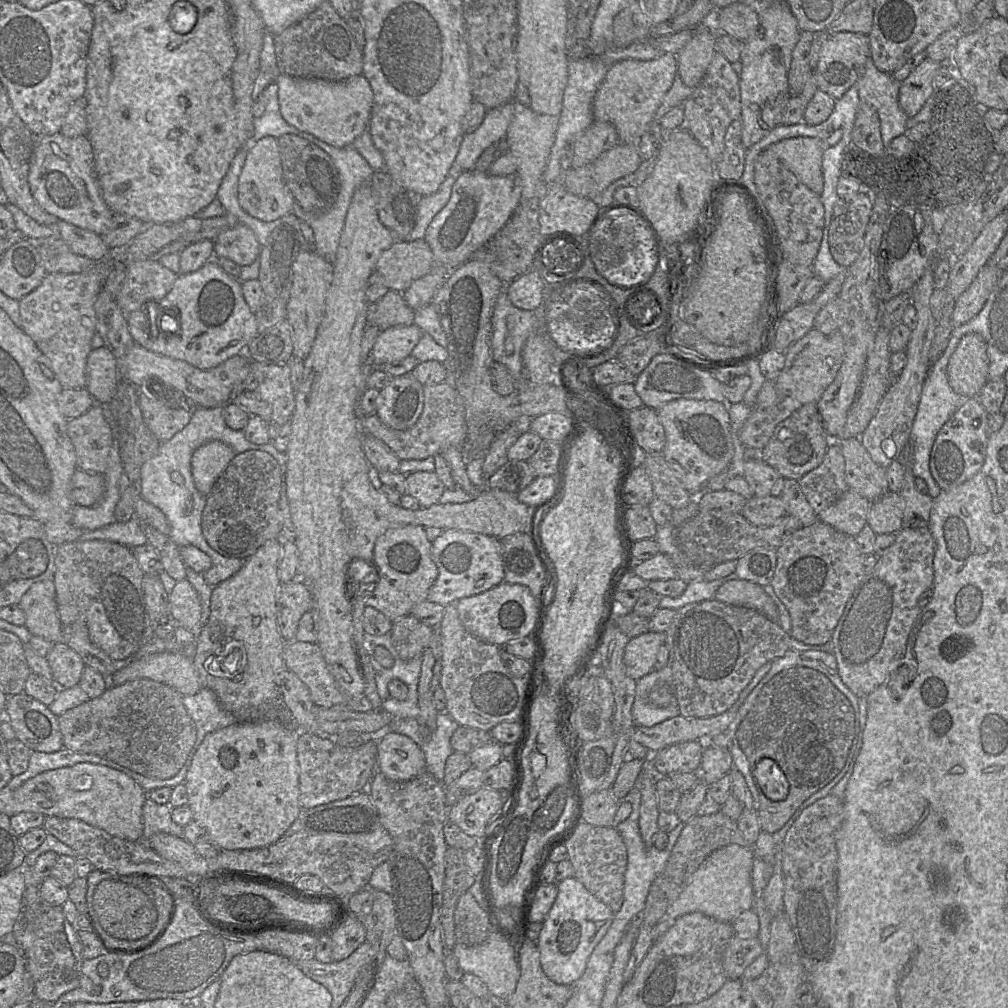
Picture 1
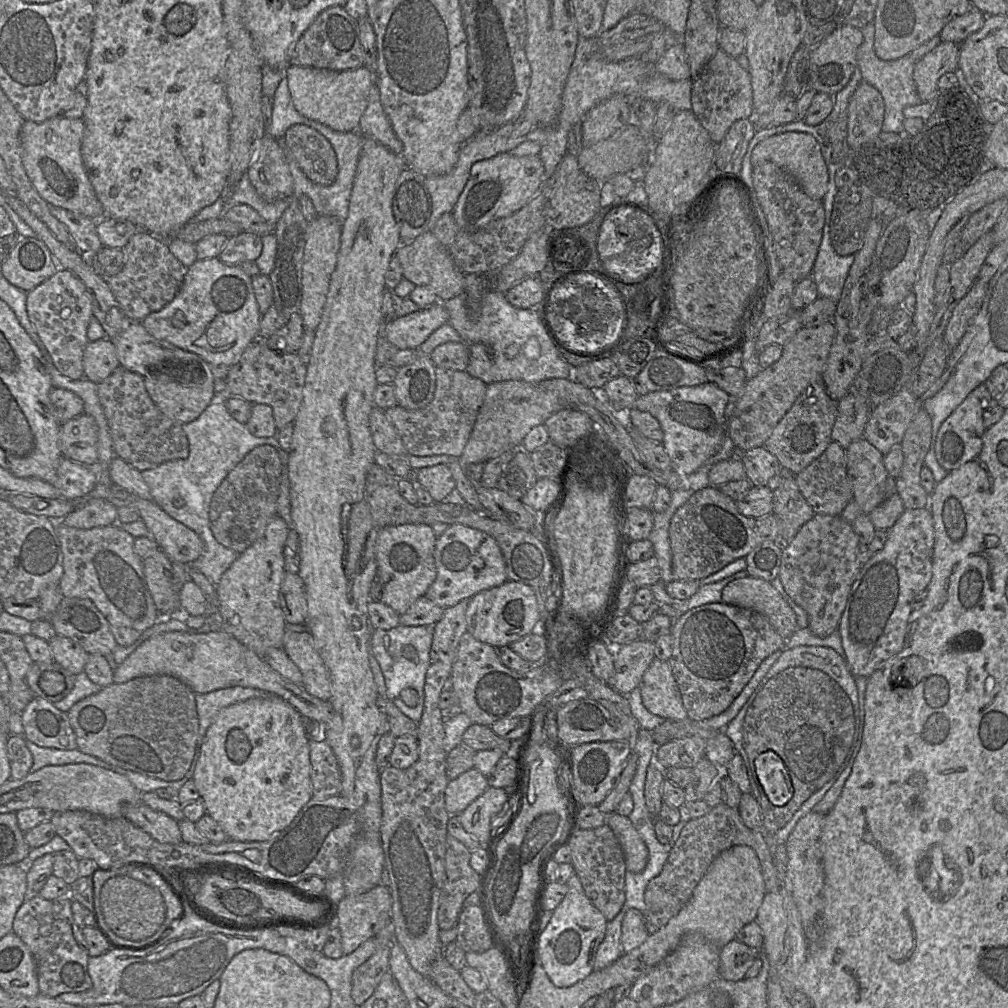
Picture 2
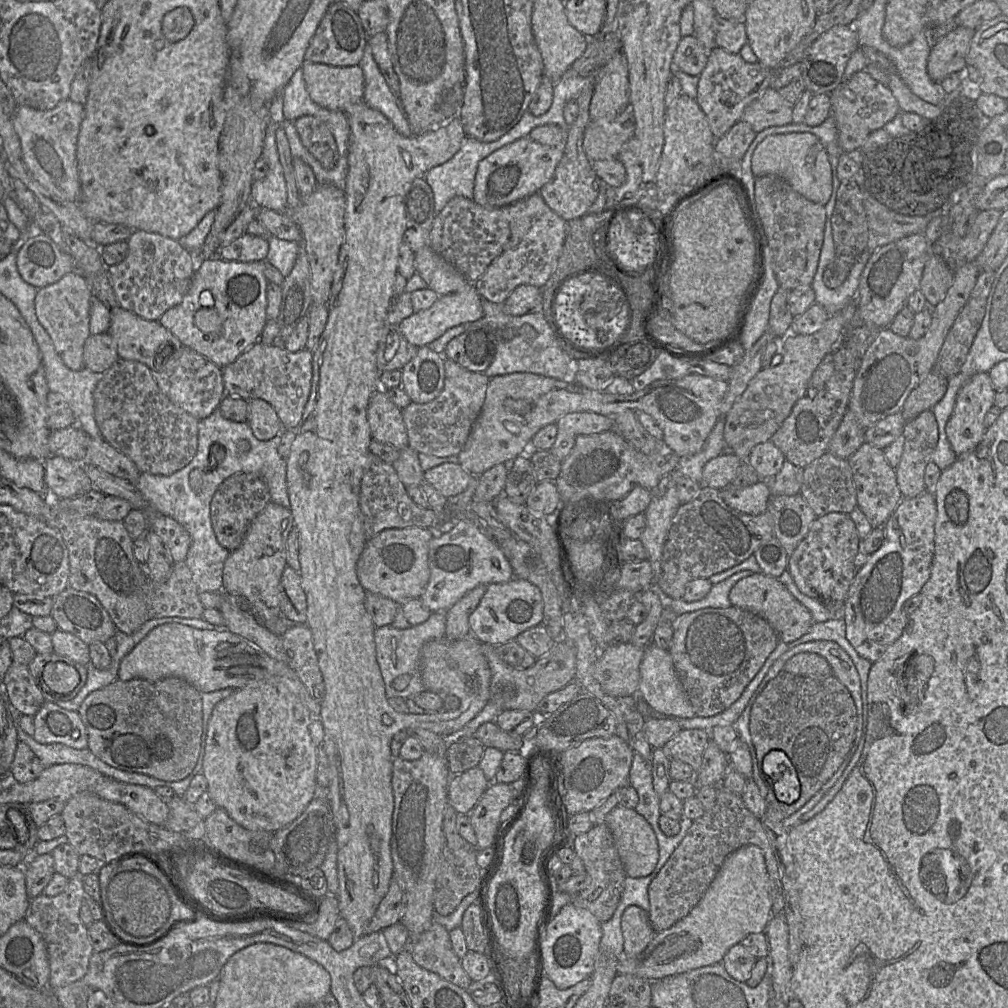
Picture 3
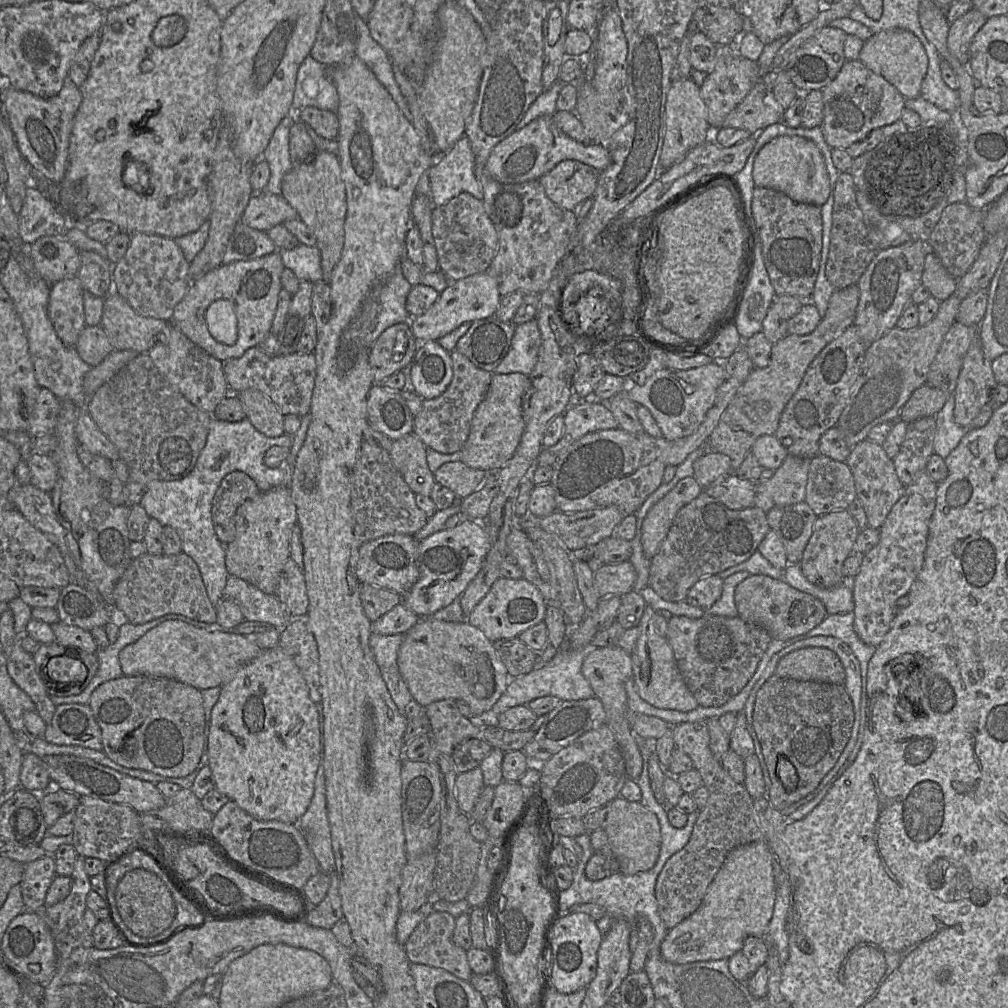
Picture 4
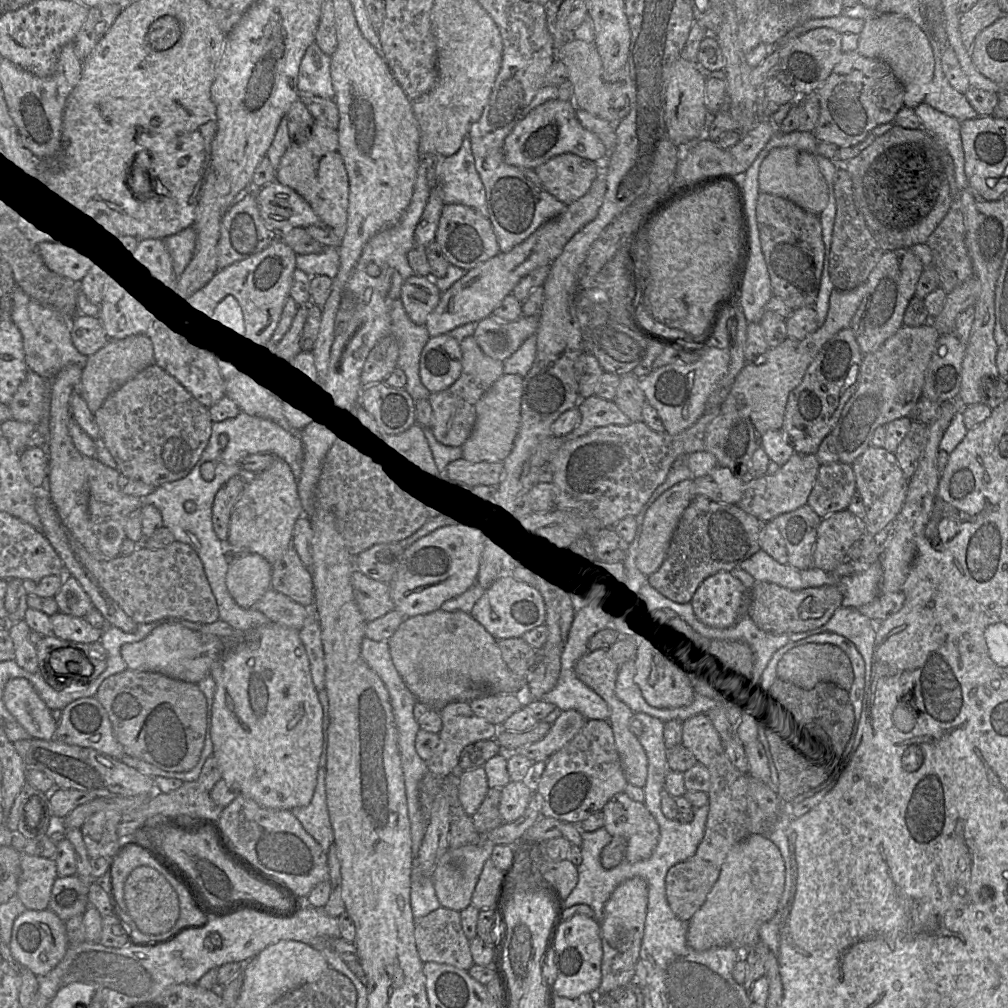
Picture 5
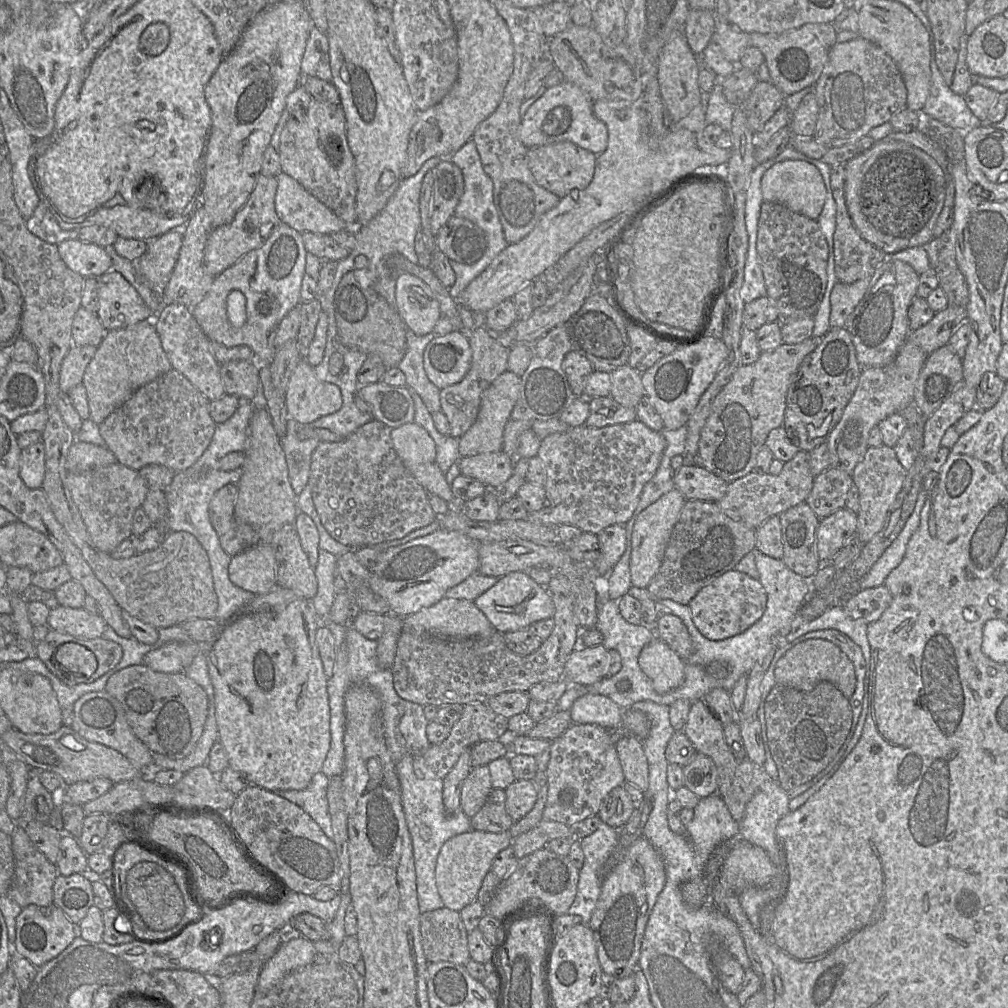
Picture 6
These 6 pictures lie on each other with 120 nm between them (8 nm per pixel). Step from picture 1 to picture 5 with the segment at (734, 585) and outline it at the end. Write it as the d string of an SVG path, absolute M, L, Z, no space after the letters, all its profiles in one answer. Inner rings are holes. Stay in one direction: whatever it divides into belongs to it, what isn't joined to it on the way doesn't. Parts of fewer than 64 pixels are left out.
M756 581L748 592L747 615L764 632L776 635L790 635L823 626L838 608L843 607L841 605L842 600L843 593L841 587L837 584L790 590L774 583Z

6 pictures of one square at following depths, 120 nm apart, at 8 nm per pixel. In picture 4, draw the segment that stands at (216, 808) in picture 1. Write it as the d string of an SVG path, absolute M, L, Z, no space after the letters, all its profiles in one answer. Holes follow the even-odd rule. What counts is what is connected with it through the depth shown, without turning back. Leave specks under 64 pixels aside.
M276 646L264 650L230 681L217 687L221 687L221 692L212 708L208 738L208 766L214 788L258 820L296 823L312 801L320 765L319 714L299 668L292 657Z

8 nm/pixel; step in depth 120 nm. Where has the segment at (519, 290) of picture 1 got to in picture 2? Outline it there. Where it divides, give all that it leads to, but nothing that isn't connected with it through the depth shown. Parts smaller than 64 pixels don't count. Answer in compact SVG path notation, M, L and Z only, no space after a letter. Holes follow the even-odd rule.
M538 275L516 282L505 295L508 302L516 308L537 309L542 305L548 291Z

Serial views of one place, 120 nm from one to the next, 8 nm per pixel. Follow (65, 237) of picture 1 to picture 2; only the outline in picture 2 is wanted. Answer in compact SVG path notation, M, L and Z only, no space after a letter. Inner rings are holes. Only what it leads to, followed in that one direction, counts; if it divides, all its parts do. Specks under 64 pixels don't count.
M49 205L51 214L64 224L72 246L85 257L93 257L102 247L96 232L96 221L79 213Z

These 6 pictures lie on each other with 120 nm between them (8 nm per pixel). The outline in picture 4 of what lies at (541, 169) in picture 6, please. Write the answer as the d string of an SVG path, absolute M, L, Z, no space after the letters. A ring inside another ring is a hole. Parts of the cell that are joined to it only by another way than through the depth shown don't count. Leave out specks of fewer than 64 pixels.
M563 160L554 168L542 175L539 180L548 198L556 205L574 210L586 199L592 198L598 183L599 171L577 160Z

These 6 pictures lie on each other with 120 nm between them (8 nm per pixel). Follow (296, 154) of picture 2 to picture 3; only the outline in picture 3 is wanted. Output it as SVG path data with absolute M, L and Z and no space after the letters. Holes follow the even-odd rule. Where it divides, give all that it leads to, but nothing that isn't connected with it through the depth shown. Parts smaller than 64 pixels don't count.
M301 116L294 126L302 145L325 170L333 169L339 154L335 139L325 123L313 116Z

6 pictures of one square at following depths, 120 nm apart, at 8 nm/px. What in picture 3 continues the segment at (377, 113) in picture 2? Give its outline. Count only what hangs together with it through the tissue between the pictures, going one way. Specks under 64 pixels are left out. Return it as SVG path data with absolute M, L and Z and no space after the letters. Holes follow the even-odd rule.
M368 42L358 65L364 74L364 102L370 108L382 113L399 134L404 137L411 137L412 132L398 96L394 95L388 86L374 60L371 46Z

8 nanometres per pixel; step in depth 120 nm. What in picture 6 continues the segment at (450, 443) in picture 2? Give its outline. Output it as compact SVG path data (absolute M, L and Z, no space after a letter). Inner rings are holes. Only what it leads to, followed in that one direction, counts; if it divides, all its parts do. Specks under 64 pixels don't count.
M485 326L475 327L472 331L467 331L466 334L472 350L470 369L460 382L440 389L441 411L449 422L449 435L456 439L464 435L475 422L484 390L507 370L510 350L510 347L502 345Z

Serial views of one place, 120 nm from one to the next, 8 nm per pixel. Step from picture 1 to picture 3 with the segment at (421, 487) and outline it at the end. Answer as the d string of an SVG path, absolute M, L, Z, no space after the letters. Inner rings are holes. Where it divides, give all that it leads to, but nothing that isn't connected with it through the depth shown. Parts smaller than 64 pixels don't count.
M444 463L424 472L424 482L449 498L464 492L474 476L459 463Z

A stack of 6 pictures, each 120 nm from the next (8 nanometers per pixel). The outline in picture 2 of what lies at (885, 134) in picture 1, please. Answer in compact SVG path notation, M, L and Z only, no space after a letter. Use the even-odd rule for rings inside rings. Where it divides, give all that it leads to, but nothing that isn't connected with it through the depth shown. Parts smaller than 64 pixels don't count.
M874 21L865 25L861 29L861 32L863 34L863 42L857 50L857 67L861 72L862 81L875 87L883 97L885 111L882 132L904 134L903 110L908 106L915 106L922 103L913 79L913 71L917 61L915 61L909 54L896 60L887 61L878 58L874 50Z

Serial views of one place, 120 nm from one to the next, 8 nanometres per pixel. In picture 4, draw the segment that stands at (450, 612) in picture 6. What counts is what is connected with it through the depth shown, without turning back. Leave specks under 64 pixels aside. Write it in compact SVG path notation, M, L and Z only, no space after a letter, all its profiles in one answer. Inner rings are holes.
M432 616L420 617L420 620L405 633L397 662L413 699L422 707L443 699L459 699L468 704L474 716L489 711L505 692L511 679L494 643L480 629L470 625L467 619L462 622L447 622L434 619Z

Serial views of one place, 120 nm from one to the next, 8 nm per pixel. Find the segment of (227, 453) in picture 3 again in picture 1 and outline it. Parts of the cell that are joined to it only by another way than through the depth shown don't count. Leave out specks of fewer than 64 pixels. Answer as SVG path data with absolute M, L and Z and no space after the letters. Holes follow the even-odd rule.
M198 407L189 423L177 432L168 441L163 442L157 454L147 460L141 467L141 496L148 502L157 506L165 514L170 525L169 536L177 546L193 545L198 547L211 558L212 564L202 574L205 581L212 587L228 579L241 569L246 559L224 556L210 546L202 531L202 512L206 505L206 496L199 492L194 484L191 474L191 458L201 445L210 441L221 441L240 454L251 449L269 452L277 460L281 472L282 483L280 492L280 509L283 516L283 528L293 529L289 503L286 495L285 472L286 464L282 453L272 444L255 444L246 439L244 430L230 428L223 416L224 407L203 408Z

